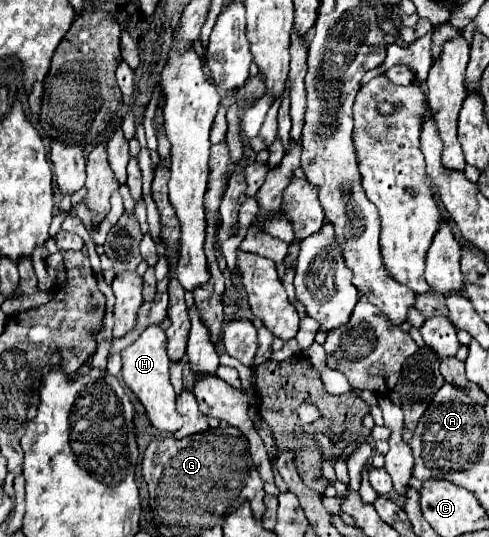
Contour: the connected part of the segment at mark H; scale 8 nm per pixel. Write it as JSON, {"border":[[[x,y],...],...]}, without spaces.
{"border":[[[158,324],[147,327],[135,342],[122,351],[122,377],[124,383],[138,395],[138,399],[146,407],[150,423],[156,429],[174,433],[182,427],[182,415],[176,411],[176,391],[170,383],[167,337]]]}

